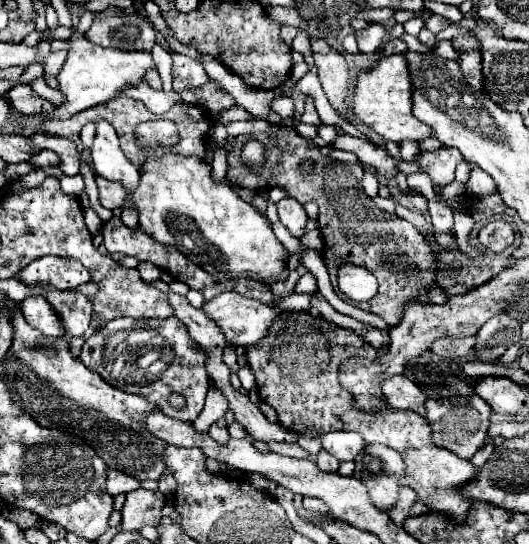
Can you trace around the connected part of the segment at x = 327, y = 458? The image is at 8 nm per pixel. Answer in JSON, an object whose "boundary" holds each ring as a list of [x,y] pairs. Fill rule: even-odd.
{"boundary":[[[320,450],[320,454],[318,454],[318,468],[320,470],[324,470],[324,472],[338,472],[338,466],[340,466],[338,458],[334,458],[326,450]]]}

